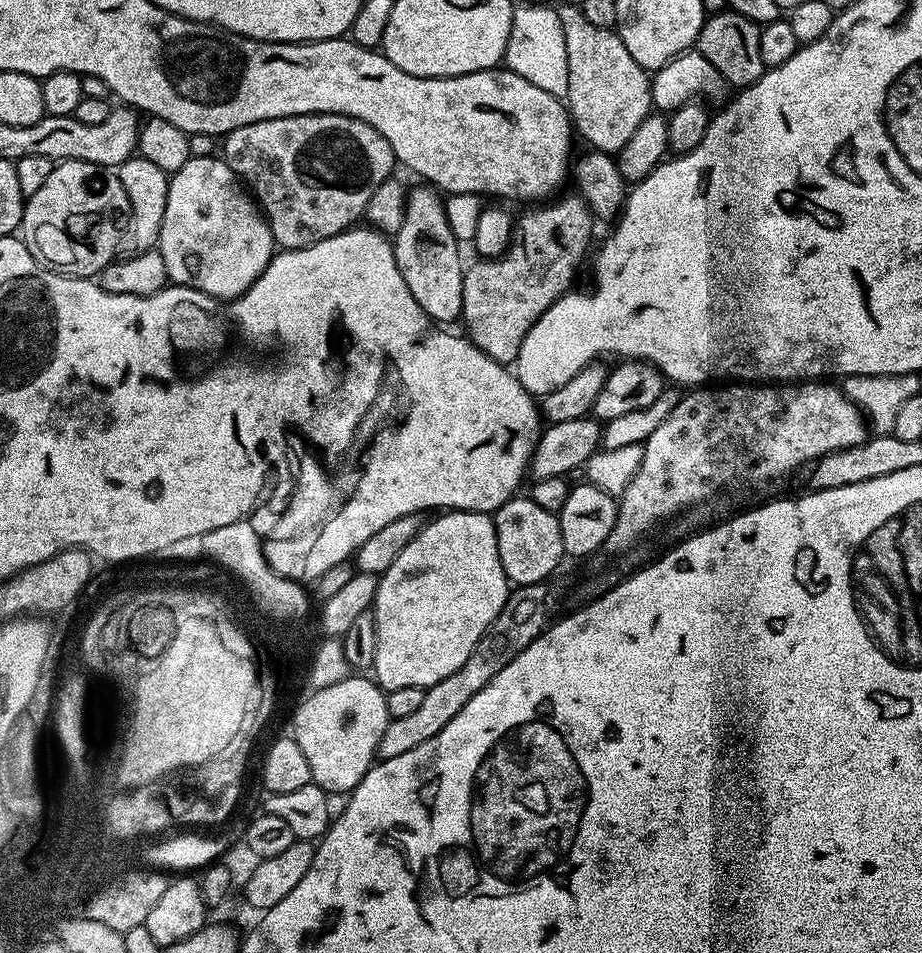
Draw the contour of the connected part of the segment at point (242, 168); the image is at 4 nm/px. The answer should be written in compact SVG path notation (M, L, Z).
M320 112L317 116L274 118L254 122L250 126L238 126L238 130L223 137L222 159L250 189L268 221L273 241L284 250L305 248L353 227L363 217L374 190L378 190L378 186L393 175L394 165L392 147L386 138L382 138L382 134L378 134L378 130L374 130L374 126L353 116L329 112Z

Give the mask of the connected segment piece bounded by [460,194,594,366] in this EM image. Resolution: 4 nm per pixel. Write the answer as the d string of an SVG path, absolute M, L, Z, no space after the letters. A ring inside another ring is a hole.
M560 194L551 202L541 203L539 206L528 206L521 216L517 215L514 220L512 229L512 243L501 256L493 256L491 258L476 258L473 259L473 264L470 263L464 270L464 281L462 282L462 310L460 316L464 320L463 331L466 333L469 340L474 346L478 346L478 350L482 350L482 354L486 354L490 358L494 358L494 362L505 366L515 365L518 358L518 350L522 350L522 338L526 338L526 334L530 330L530 326L534 326L534 322L538 322L538 318L542 318L542 314L546 314L546 310L550 310L550 306L554 306L554 302L559 296L563 296L565 292L573 287L572 279L576 276L576 271L580 268L580 263L589 255L588 243L592 240L592 224L594 225L594 217L592 211L588 208L588 203L579 194L573 196L564 196Z

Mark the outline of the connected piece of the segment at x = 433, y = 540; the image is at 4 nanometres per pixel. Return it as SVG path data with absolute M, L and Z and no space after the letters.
M448 510L443 514L433 516L436 517L425 523L424 527L420 529L420 533L410 542L410 546L406 546L406 550L402 550L402 554L398 554L398 558L394 558L394 562L385 570L383 576L379 577L376 585L376 598L372 601L370 609L378 634L378 646L374 654L374 679L381 688L388 692L399 690L401 686L418 686L427 690L430 686L442 682L442 678L454 674L454 670L458 670L464 665L466 658L470 658L474 646L482 638L486 629L492 625L494 618L498 618L498 614L504 608L504 603L508 600L510 581L508 575L502 570L502 558L498 558L495 519L486 512L462 512L459 510Z

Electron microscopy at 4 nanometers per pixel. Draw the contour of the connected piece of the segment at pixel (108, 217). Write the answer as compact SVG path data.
M62 160L53 167L50 178L42 182L38 194L27 197L24 221L21 222L19 231L22 233L24 245L39 264L54 272L60 272L63 276L96 278L106 265L117 259L116 247L123 236L125 239L129 224L130 202L126 198L126 190L119 175L113 169L103 168L101 164L94 162Z

